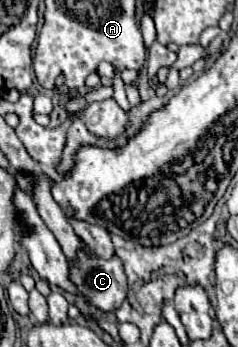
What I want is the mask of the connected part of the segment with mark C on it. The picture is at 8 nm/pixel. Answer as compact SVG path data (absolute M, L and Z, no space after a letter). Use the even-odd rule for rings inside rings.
M83 247L77 251L77 257L69 261L69 279L77 287L77 297L87 301L91 307L97 307L105 313L117 311L127 297L127 275L123 269L123 261L113 255L111 259L97 257L95 253L87 253Z

